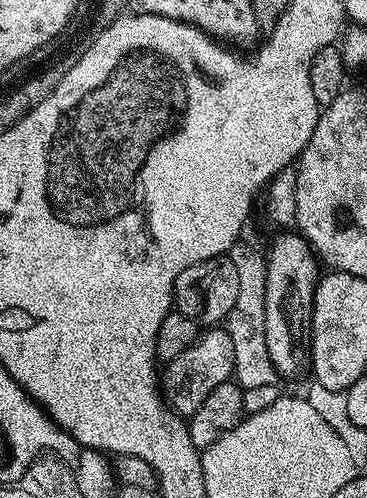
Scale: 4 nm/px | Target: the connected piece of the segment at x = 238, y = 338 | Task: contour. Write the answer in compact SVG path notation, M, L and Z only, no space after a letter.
M246 239L238 240L227 251L239 276L236 305L229 311L224 329L232 339L233 378L242 390L275 383L278 374L268 355L267 338L264 337L264 301L267 291L267 265L265 254L250 245Z

